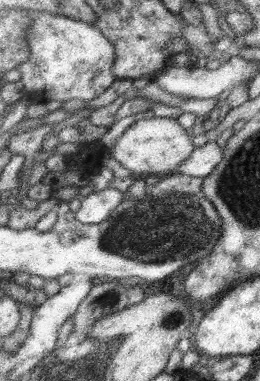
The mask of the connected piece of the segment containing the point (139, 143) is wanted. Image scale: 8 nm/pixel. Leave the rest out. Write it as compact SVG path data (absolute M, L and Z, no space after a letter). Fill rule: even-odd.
M141 118L123 130L115 143L108 149L114 160L117 160L124 169L131 171L133 177L163 176L172 173L190 156L192 148L191 136L186 129L178 125L174 118Z

